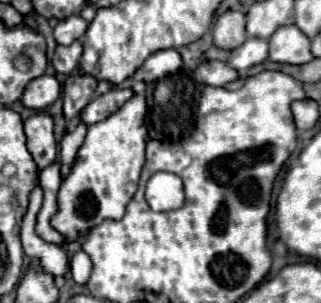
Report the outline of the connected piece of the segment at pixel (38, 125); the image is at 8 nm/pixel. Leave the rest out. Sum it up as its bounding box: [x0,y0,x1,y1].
[23,113,55,171]

